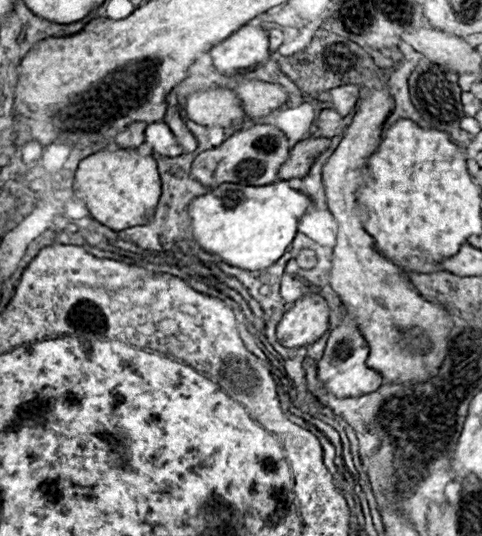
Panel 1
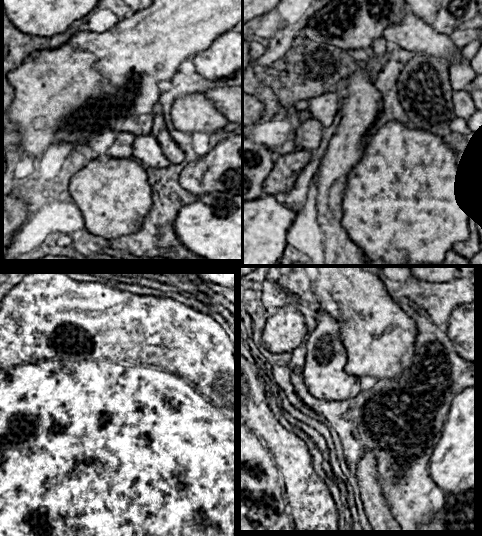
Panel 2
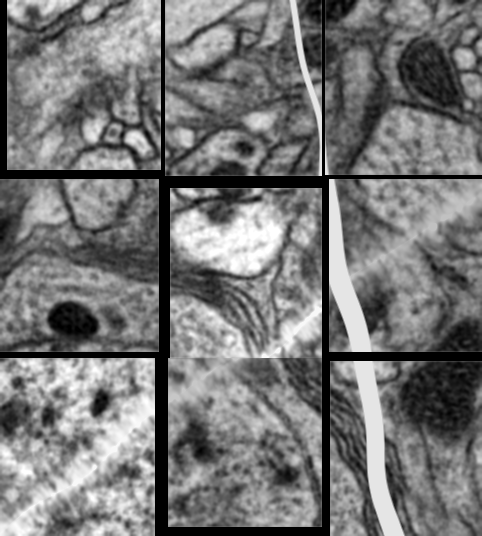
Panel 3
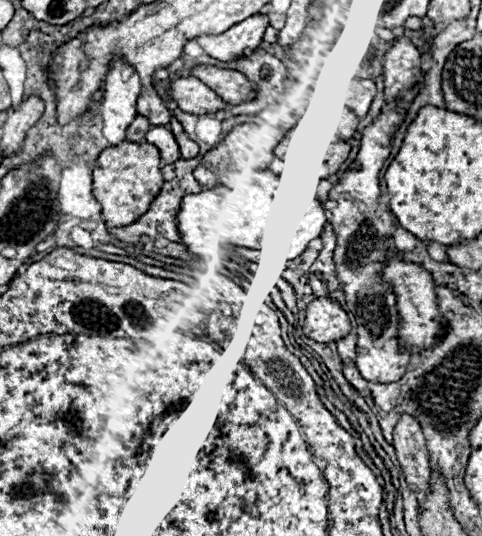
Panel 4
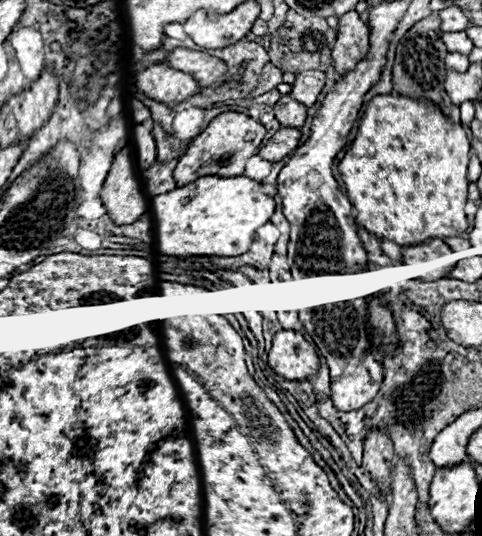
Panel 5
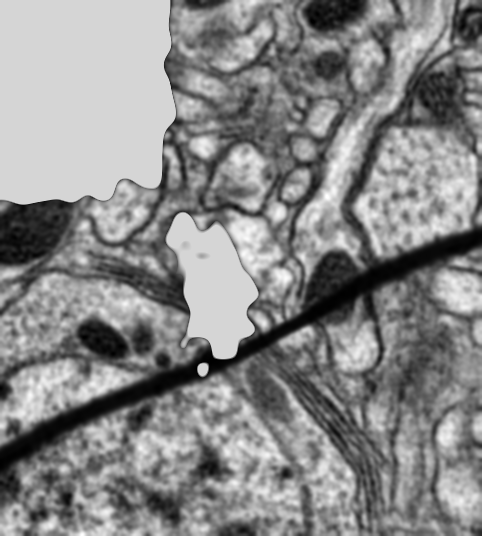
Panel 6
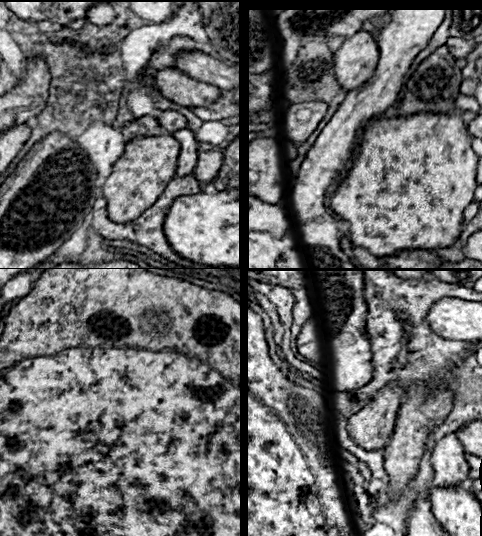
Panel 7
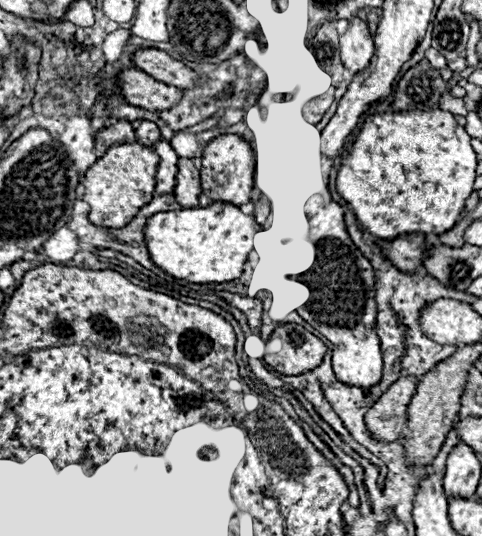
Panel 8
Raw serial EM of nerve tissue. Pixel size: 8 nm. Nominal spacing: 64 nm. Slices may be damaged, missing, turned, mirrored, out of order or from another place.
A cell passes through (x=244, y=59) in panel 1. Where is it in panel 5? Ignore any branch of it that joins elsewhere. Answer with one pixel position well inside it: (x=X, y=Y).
(x=216, y=33)

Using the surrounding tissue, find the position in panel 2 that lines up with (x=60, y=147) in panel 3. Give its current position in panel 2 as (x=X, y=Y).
(x=65, y=158)

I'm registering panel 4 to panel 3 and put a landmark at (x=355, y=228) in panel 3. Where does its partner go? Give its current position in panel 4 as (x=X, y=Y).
(x=380, y=232)

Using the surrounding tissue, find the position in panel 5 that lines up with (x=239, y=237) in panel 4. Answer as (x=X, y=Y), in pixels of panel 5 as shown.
(x=217, y=243)

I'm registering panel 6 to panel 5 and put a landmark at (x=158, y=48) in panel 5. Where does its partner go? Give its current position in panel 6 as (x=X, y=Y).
(x=179, y=72)

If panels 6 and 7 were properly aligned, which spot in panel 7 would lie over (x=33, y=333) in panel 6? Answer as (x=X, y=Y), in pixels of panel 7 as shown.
(x=41, y=329)

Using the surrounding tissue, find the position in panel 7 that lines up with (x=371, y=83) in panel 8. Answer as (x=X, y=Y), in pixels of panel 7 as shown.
(x=370, y=87)

